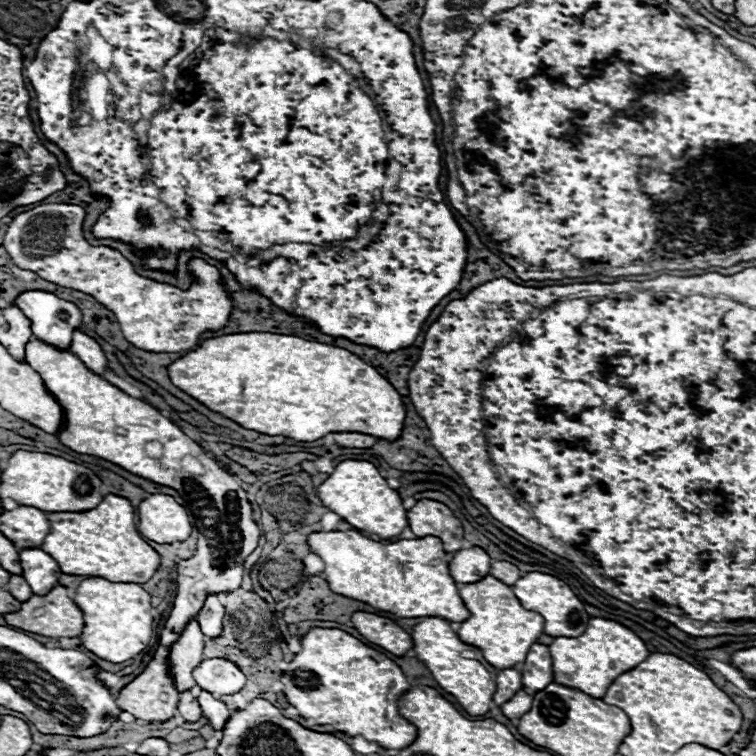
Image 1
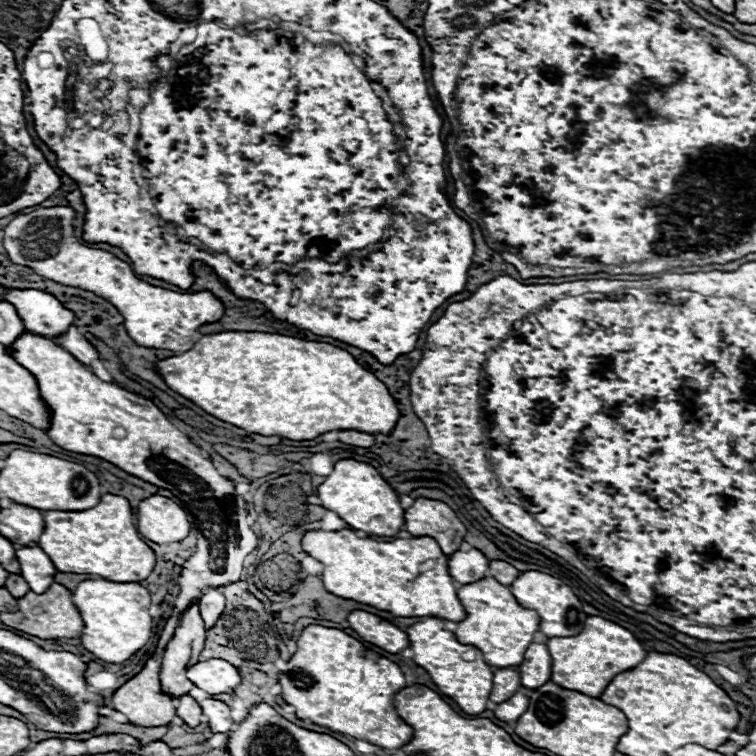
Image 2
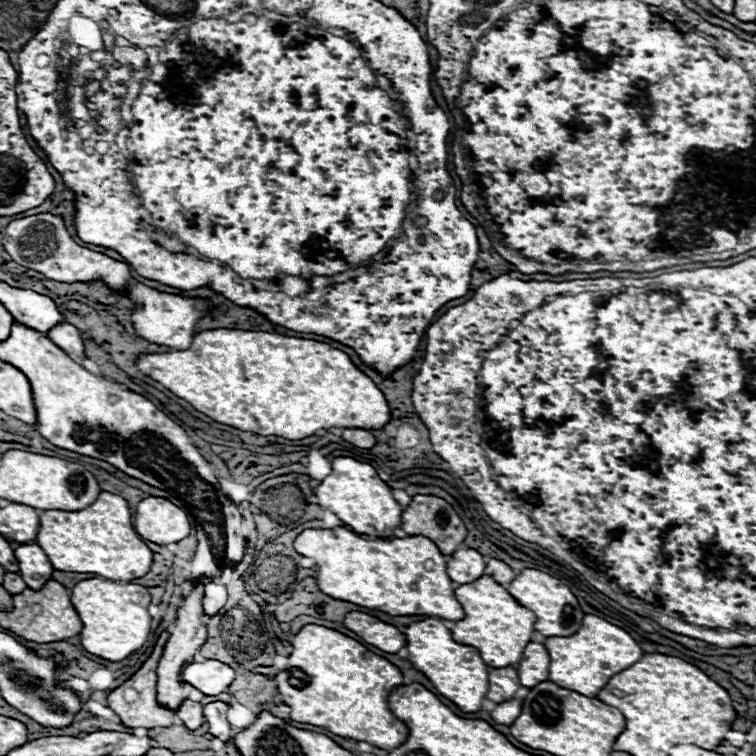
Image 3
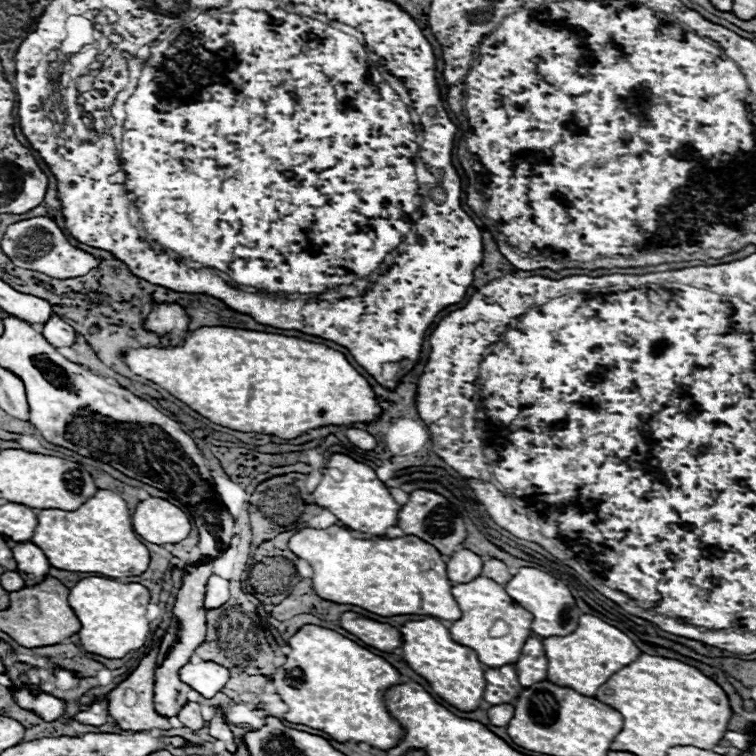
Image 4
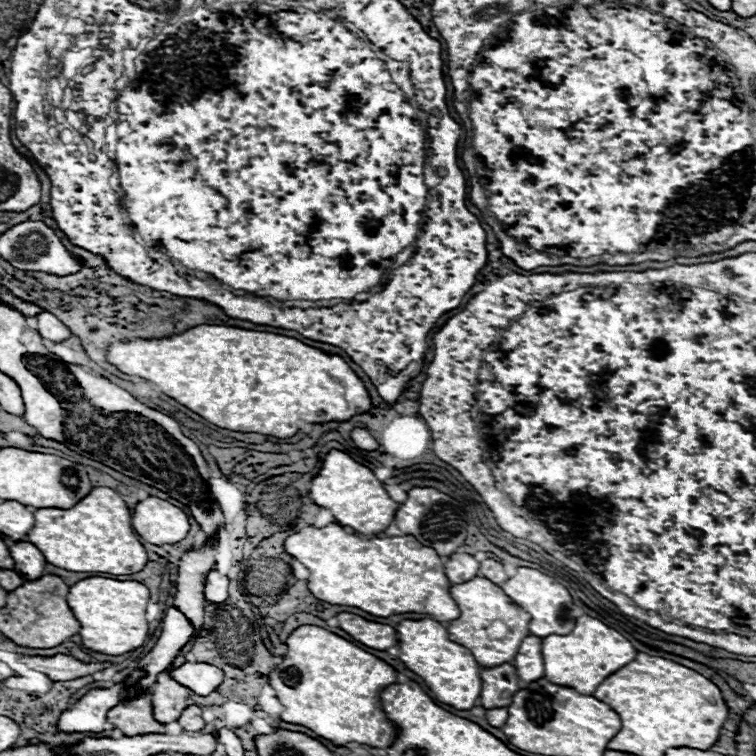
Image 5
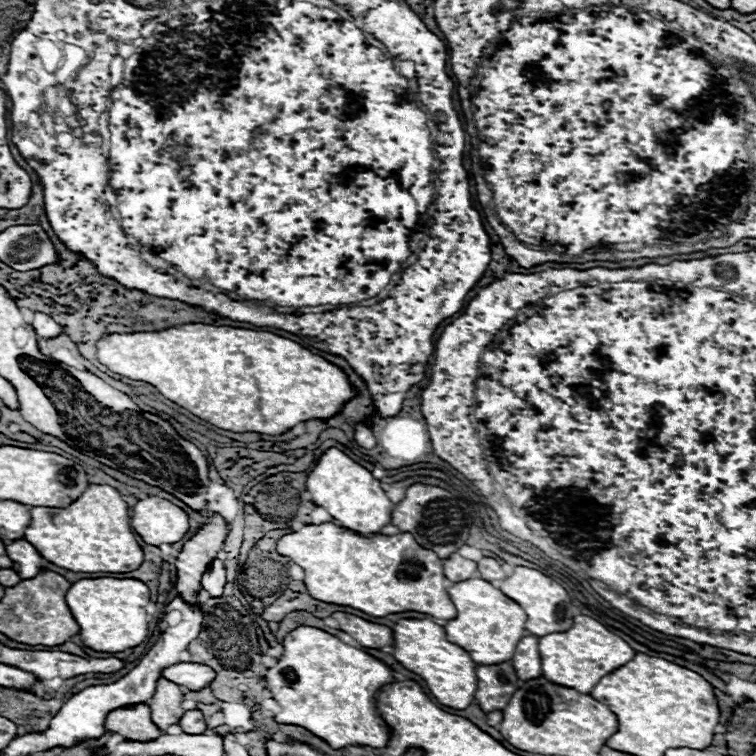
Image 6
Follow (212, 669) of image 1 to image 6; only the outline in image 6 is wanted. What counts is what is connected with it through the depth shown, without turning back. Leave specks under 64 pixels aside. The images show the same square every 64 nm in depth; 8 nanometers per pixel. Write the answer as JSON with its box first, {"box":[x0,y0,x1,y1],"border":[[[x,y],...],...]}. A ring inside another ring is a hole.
{"box":[160,662,214,690],"border":[[[178,662],[178,664],[164,668],[160,676],[178,684],[178,686],[188,688],[188,690],[200,690],[200,688],[206,688],[212,682],[214,672],[212,672],[212,668],[208,668],[204,664]]]}

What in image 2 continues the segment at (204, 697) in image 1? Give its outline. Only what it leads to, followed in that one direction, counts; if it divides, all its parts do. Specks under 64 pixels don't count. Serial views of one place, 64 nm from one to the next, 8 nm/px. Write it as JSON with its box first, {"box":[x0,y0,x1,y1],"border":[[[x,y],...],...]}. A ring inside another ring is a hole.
{"box":[200,698,232,734],"border":[[[208,698],[208,700],[200,702],[200,706],[202,706],[202,714],[206,716],[208,726],[210,726],[210,730],[212,730],[214,734],[218,734],[218,732],[220,732],[220,734],[228,734],[228,732],[232,730],[230,708],[228,708],[224,702]]]}

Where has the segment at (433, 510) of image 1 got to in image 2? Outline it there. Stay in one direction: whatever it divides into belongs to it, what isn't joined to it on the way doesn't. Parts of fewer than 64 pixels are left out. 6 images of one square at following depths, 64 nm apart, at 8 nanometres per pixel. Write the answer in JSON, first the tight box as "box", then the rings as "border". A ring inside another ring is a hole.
{"box":[404,498,466,554],"border":[[[416,498],[414,504],[404,512],[404,528],[412,536],[434,538],[444,554],[454,554],[464,536],[466,526],[458,520],[456,512],[442,500]]]}

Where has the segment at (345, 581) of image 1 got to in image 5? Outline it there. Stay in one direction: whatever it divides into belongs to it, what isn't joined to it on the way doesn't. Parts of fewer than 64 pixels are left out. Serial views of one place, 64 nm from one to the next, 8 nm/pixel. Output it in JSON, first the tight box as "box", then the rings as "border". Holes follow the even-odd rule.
{"box":[284,524,460,622],"border":[[[328,524],[324,528],[306,526],[284,540],[284,552],[310,570],[308,588],[318,600],[360,608],[380,618],[418,612],[438,622],[450,622],[460,616],[448,590],[442,558],[434,548],[422,546],[410,534],[364,540],[340,524]]]}

